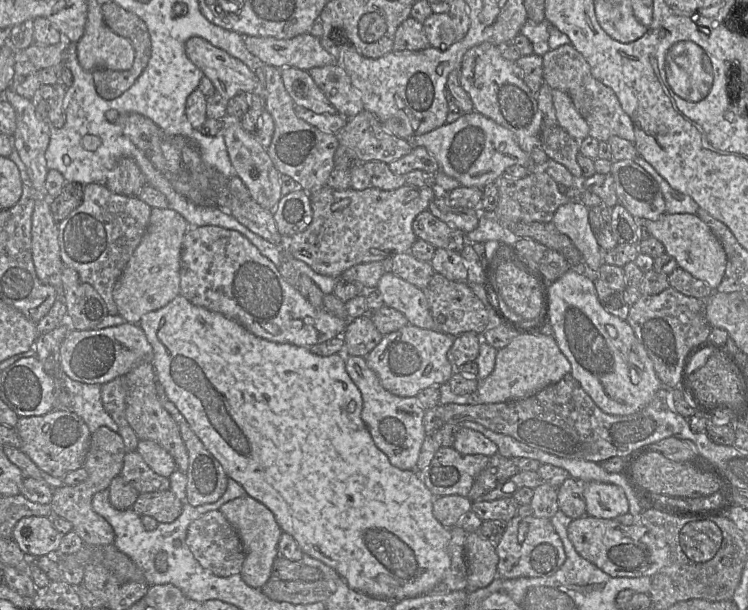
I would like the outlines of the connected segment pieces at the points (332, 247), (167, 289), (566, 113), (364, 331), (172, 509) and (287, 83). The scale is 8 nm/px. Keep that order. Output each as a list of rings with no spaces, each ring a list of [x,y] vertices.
[[[327,185],[308,193],[313,211],[310,225],[301,233],[291,238],[284,238],[284,245],[298,260],[306,263],[316,273],[332,278],[339,278],[350,267],[367,262],[382,261],[388,263],[400,253],[410,252],[417,239],[413,231],[415,217],[428,209],[435,197],[432,187],[404,185],[395,190],[381,190],[369,187],[364,190],[335,190]]]
[[[152,208],[143,239],[113,290],[118,314],[126,322],[140,324],[143,315],[166,306],[180,294],[182,244],[188,229],[189,224],[177,211],[170,208]]]
[[[552,89],[551,93],[558,125],[578,141],[589,136],[589,126],[575,108],[569,95],[557,89]]]
[[[365,314],[350,319],[343,333],[344,354],[347,356],[366,357],[382,340],[383,335],[377,330],[370,318]]]
[[[169,489],[140,494],[132,509],[140,516],[146,515],[159,523],[171,523],[182,513],[184,502]]]
[[[294,67],[281,69],[284,87],[295,105],[302,106],[317,114],[338,114],[308,71]]]

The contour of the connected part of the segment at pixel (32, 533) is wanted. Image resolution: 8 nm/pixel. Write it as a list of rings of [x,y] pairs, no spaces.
[[[40,516],[20,519],[12,534],[13,540],[28,557],[54,557],[63,536],[53,526],[51,518]]]

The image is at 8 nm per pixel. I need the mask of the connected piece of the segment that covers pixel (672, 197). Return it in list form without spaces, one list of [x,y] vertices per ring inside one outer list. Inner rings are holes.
[[[637,156],[633,160],[648,172],[660,186],[664,196],[666,213],[668,214],[696,214],[700,207],[689,195],[681,193],[672,188],[669,183],[648,163],[642,156]]]

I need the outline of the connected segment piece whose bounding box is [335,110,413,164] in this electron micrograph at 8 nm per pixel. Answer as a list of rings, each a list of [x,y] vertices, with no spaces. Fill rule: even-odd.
[[[367,110],[347,119],[335,135],[339,145],[353,150],[361,163],[381,161],[389,164],[413,148],[406,140],[387,133],[381,122]]]

